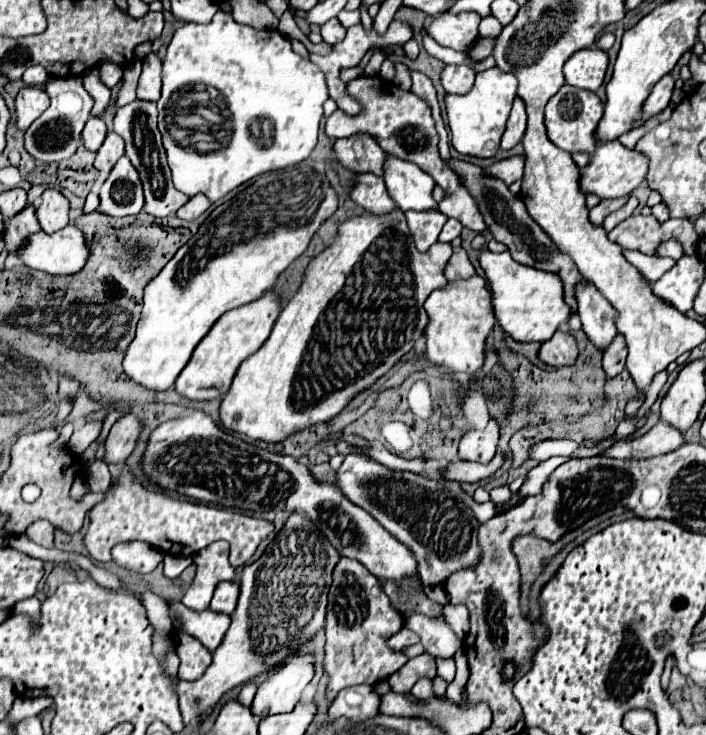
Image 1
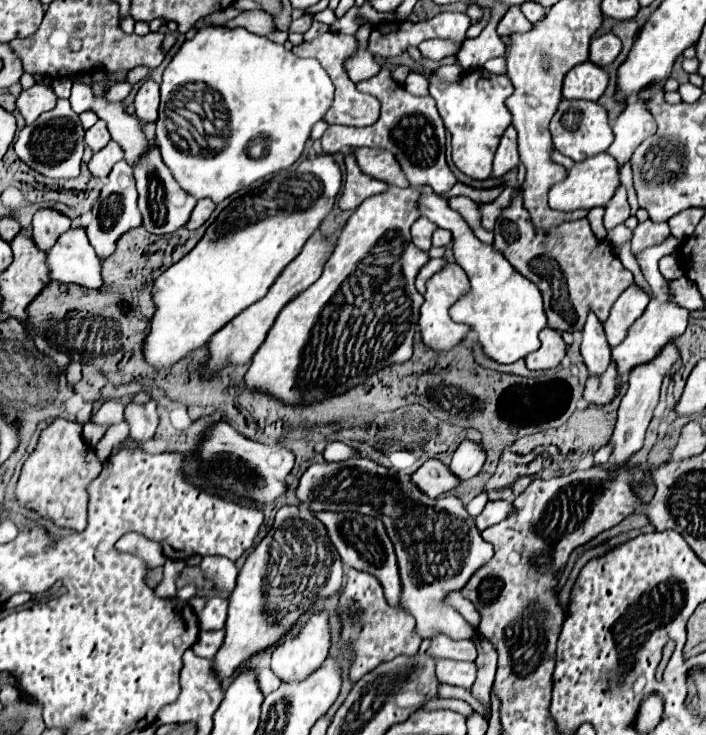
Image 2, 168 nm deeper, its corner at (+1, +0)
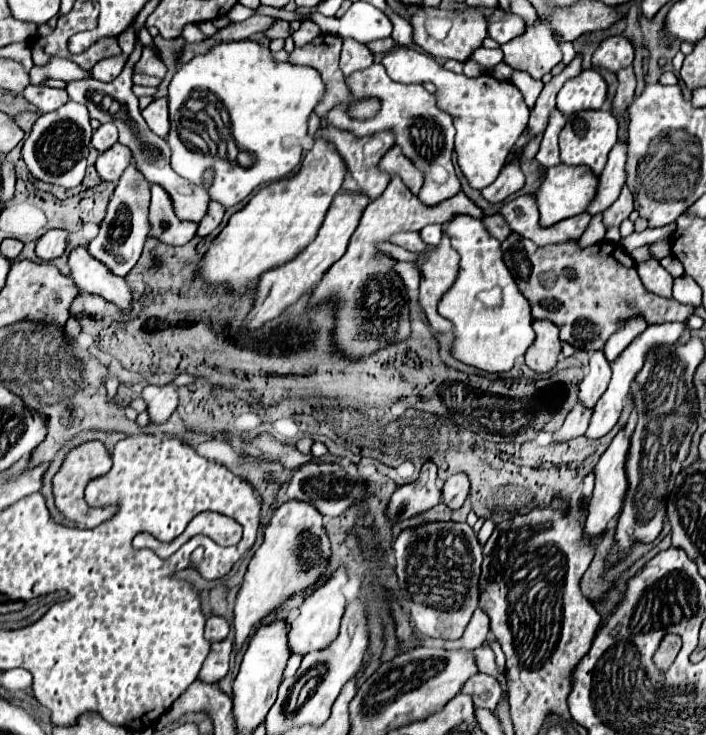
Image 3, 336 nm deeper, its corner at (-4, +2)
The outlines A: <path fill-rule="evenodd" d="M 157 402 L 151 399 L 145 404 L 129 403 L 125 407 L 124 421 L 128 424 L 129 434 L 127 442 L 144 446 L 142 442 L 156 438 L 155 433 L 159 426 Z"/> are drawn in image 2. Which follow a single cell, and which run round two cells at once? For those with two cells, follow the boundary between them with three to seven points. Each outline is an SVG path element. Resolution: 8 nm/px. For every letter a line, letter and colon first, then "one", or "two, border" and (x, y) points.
A: one

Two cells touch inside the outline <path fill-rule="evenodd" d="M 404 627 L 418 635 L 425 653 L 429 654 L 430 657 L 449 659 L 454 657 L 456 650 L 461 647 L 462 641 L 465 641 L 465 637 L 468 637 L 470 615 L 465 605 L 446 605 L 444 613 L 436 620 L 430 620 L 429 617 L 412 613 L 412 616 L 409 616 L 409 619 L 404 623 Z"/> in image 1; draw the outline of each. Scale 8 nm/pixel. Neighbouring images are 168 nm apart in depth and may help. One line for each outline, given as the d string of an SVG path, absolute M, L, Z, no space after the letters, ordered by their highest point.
M446 605L443 615L458 641L465 641L470 630L470 615L465 605Z
M412 613L404 627L417 634L425 653L436 659L454 657L462 645L462 641L458 641L456 634L450 630L443 614L436 620L430 620L429 617Z

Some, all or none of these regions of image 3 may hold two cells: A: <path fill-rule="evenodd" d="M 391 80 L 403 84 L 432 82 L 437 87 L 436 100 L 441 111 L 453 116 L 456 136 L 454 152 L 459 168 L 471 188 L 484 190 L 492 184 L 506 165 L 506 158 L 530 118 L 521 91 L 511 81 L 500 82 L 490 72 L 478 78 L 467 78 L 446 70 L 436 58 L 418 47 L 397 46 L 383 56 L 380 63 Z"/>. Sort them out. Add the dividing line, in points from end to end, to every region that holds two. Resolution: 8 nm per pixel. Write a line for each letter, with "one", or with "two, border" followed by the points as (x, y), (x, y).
A: one

